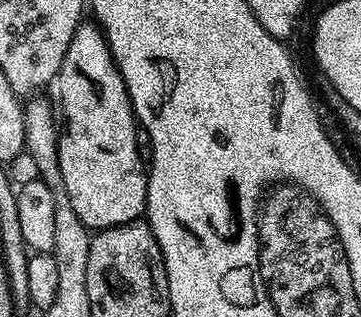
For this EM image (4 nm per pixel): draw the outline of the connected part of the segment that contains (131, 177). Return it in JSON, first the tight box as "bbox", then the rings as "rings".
{"bbox":[57,23,148,231],"rings":[[[83,23],[78,26],[76,35],[72,35],[72,43],[68,43],[64,63],[60,63],[57,85],[58,97],[62,100],[60,117],[64,122],[64,128],[58,138],[58,162],[66,194],[72,203],[72,211],[80,215],[80,219],[91,231],[111,229],[129,221],[139,220],[146,212],[148,176],[147,166],[137,154],[136,137],[139,124],[130,105],[124,79],[116,67],[113,55],[110,54],[110,45],[97,24]]]}

